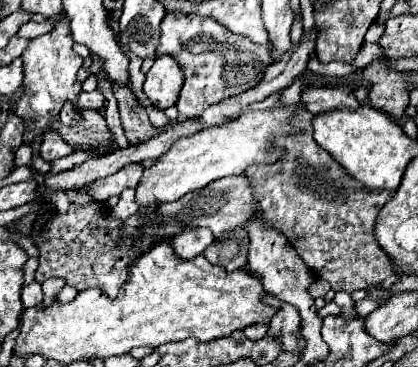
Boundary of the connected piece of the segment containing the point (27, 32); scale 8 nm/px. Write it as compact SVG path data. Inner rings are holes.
M27 22L27 24L23 24L21 28L19 28L19 32L17 32L17 36L21 36L21 38L35 38L35 36L41 36L41 34L45 34L47 30L51 30L53 26L49 24L49 22Z

